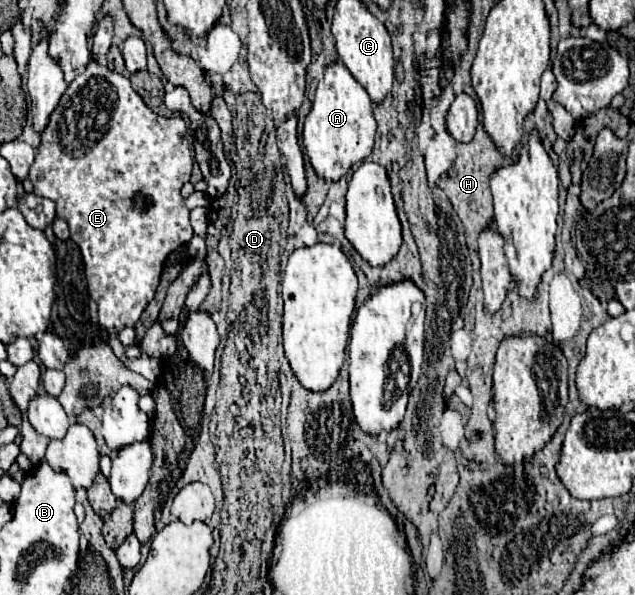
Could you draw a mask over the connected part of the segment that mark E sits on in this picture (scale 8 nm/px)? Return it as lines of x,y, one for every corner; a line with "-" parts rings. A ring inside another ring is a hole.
91,61
87,65
87,69
75,77
75,81
67,87
67,91
63,93
55,113
51,113
51,121
47,125
47,129
43,131
43,137
41,137
41,145
37,149
37,155
35,155
35,163
29,171
29,179
33,183
33,193
39,195
39,197
47,197
51,201
55,201
55,207
57,207
57,217
65,219
69,229
71,229
71,239
79,245
81,249
81,255
83,255
83,263
85,263
85,277
87,277
87,287
89,287
89,295
91,299
99,305
99,325
105,327
109,331
109,337
111,337
111,349
113,353
129,367
133,369
135,373
141,373
145,377
153,377
151,369
149,367
141,367
139,359
137,361
129,361
125,357
125,347
117,341
115,337
115,329
127,325
127,327
133,327
141,313
145,311
145,307
151,303
153,295
155,295
155,289
159,285
159,277
161,277
161,271
163,271
163,263
167,259
167,255
175,249
179,249
181,245
189,243
191,237
193,237
193,227
191,227
191,221
189,221
189,209
185,205
185,201
181,199
181,187
183,183
189,181
191,177
191,169
193,169
193,151
191,151
191,143
187,139
187,125
181,117
161,117
157,113
153,113
145,103
143,99
133,91
131,87
131,81
129,77
125,75
119,75
115,71
109,71
107,67
101,67
99,63

